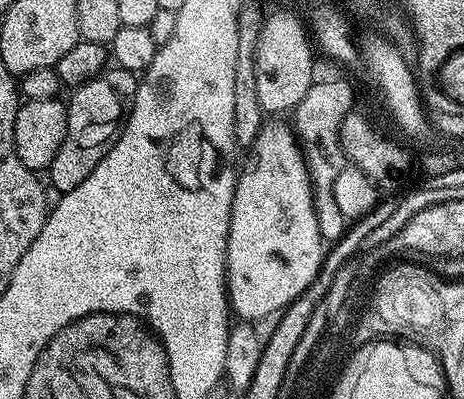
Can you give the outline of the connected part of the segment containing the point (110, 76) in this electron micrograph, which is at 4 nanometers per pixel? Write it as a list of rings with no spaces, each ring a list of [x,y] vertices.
[[[118,68],[104,69],[95,78],[74,87],[71,102],[66,103],[67,127],[65,140],[61,148],[57,148],[57,156],[53,156],[53,164],[49,168],[52,191],[59,190],[60,195],[73,192],[93,168],[97,168],[100,160],[107,155],[107,149],[115,143],[123,123],[131,109],[131,101],[135,99],[137,85],[136,75]]]

